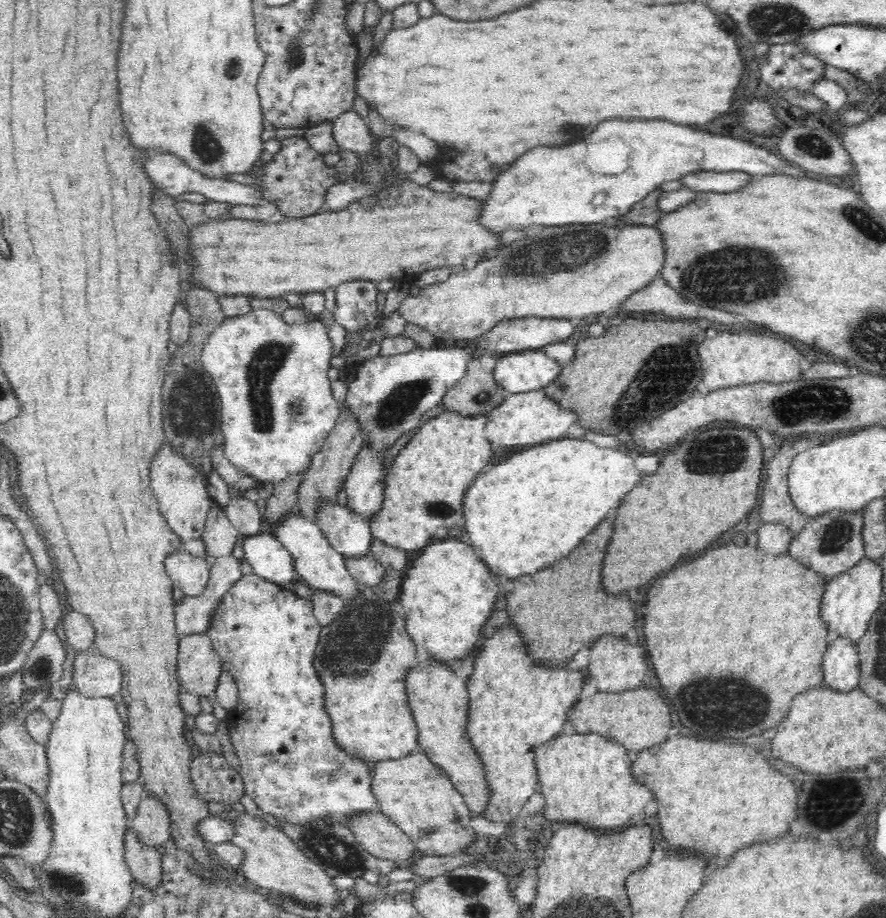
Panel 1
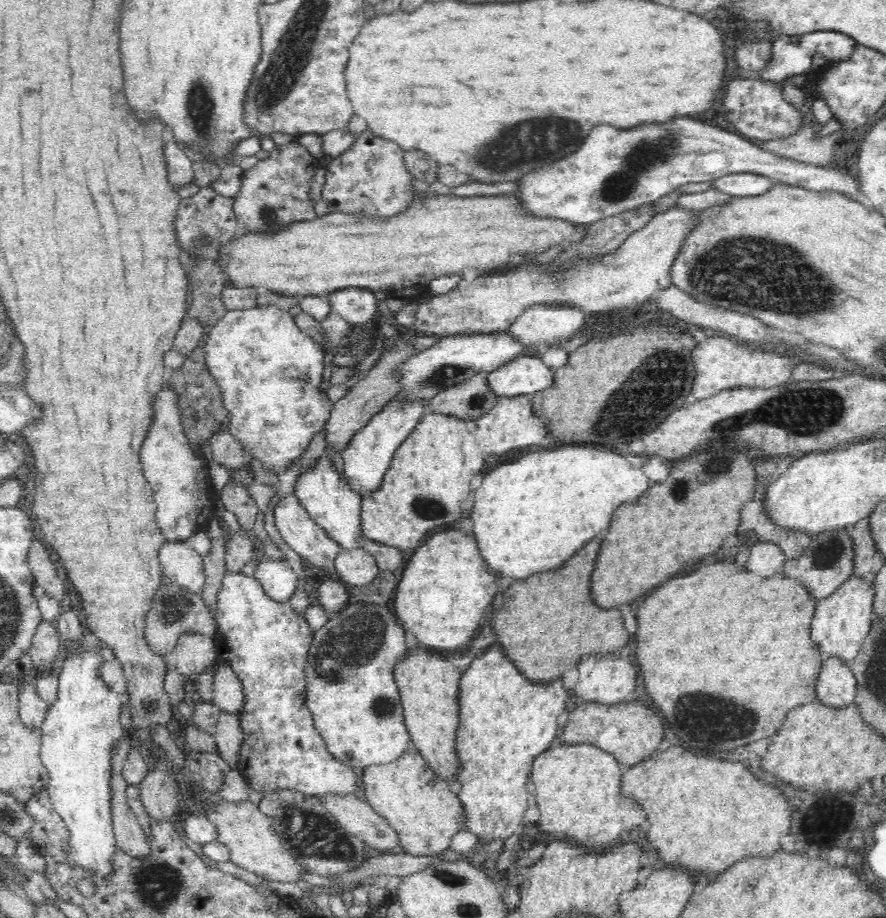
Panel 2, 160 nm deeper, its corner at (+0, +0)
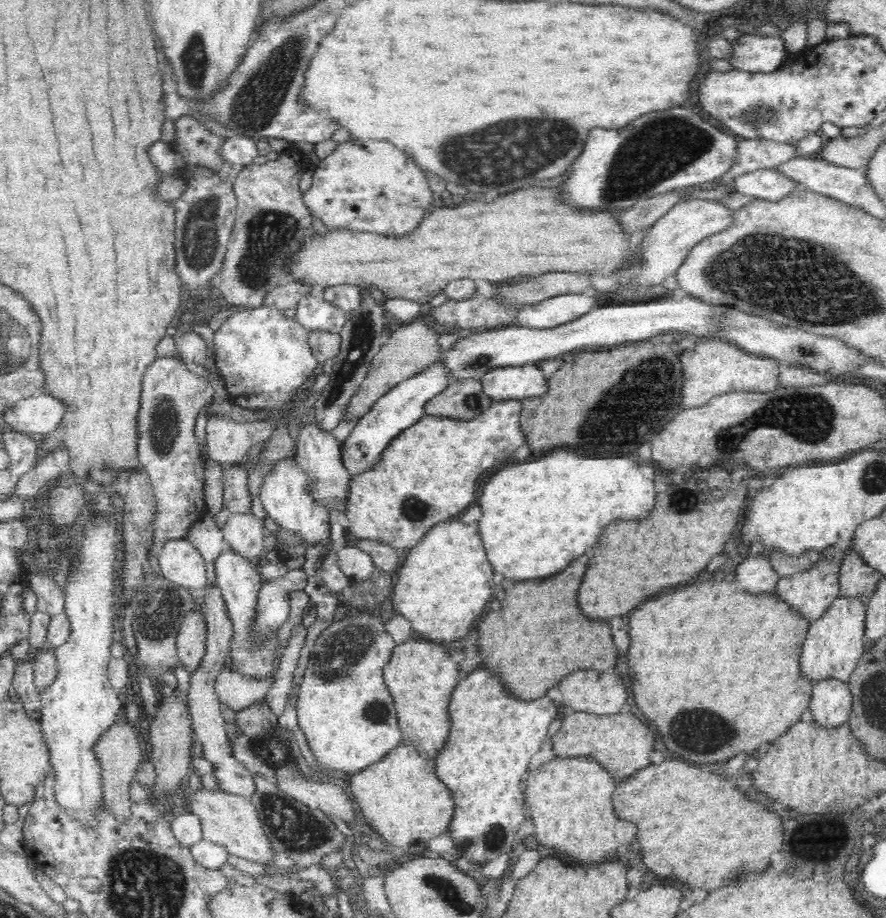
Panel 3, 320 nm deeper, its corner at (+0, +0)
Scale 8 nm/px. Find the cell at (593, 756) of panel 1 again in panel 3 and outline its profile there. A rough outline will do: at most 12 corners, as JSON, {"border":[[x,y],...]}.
{"border":[[554,757],[523,786],[536,840],[600,862],[638,824],[616,816],[614,776]]}

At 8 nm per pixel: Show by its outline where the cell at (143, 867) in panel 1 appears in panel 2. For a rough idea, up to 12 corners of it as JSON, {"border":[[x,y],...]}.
{"border":[[129,740],[114,750],[112,798],[117,848],[146,860],[152,845],[126,802],[122,764]]}

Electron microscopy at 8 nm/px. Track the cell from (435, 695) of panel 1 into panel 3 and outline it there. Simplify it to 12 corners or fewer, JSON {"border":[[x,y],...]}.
{"border":[[415,637],[383,670],[405,743],[430,762],[461,680],[447,646]]}

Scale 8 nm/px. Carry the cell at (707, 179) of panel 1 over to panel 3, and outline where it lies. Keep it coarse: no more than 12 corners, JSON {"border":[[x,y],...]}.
{"border":[[773,168],[734,177],[734,192],[752,199],[782,200],[798,189]]}

